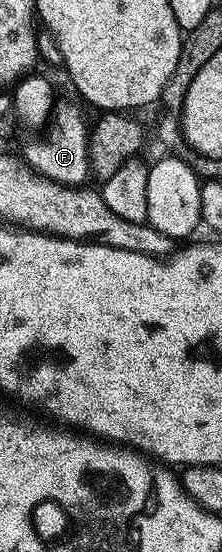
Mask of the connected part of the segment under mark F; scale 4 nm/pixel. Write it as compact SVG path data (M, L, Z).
M58 99L54 103L51 115L51 127L53 126L53 129L50 132L43 133L42 136L35 137L34 140L27 141L22 146L19 156L29 168L37 172L38 175L45 176L51 182L68 186L81 186L86 183L84 180L90 179L91 176L89 164L89 129L91 124L88 119L85 121L84 110L86 111L86 109L76 99L73 100Z

